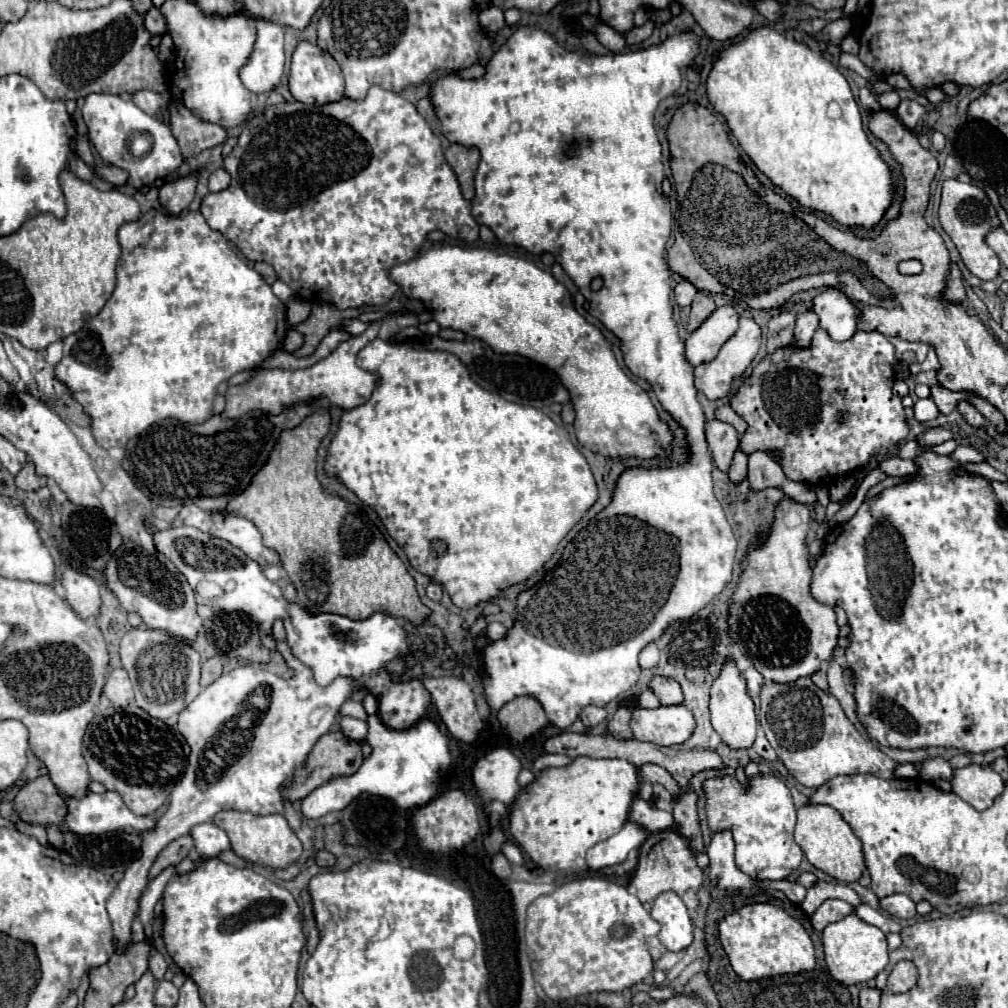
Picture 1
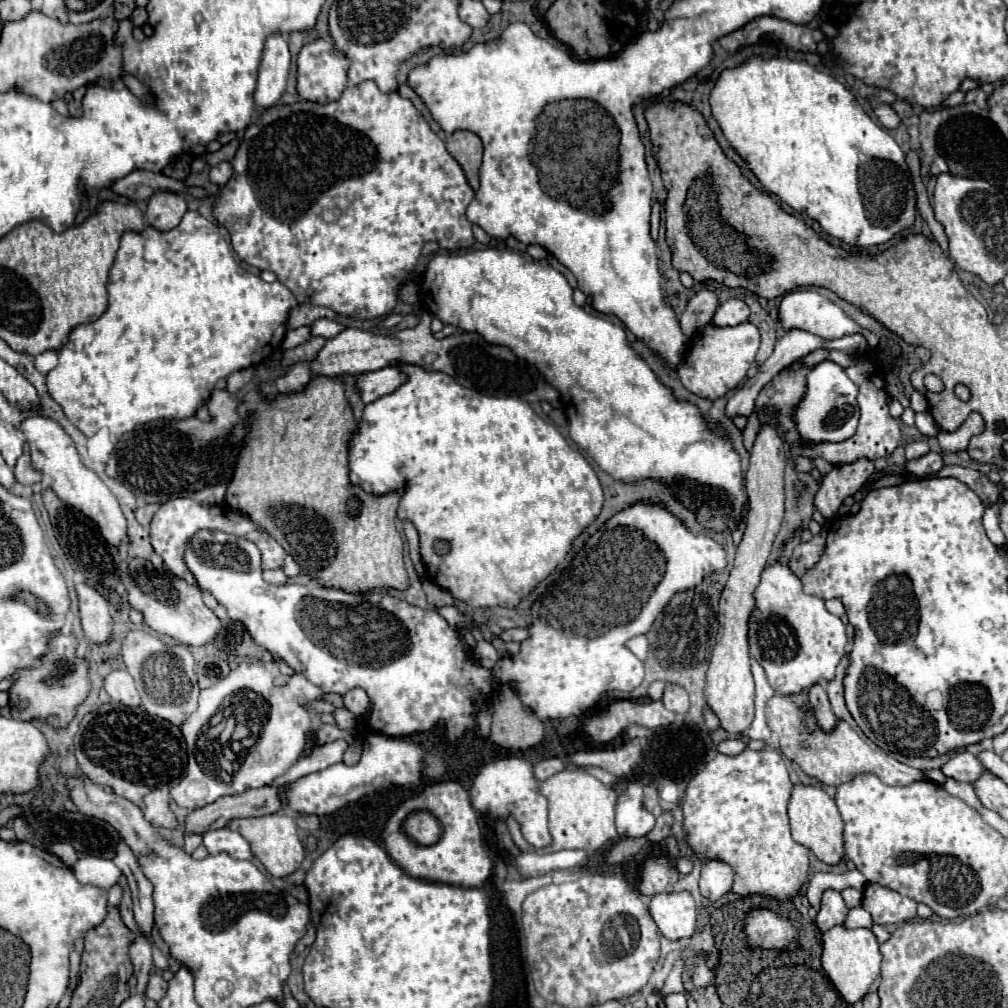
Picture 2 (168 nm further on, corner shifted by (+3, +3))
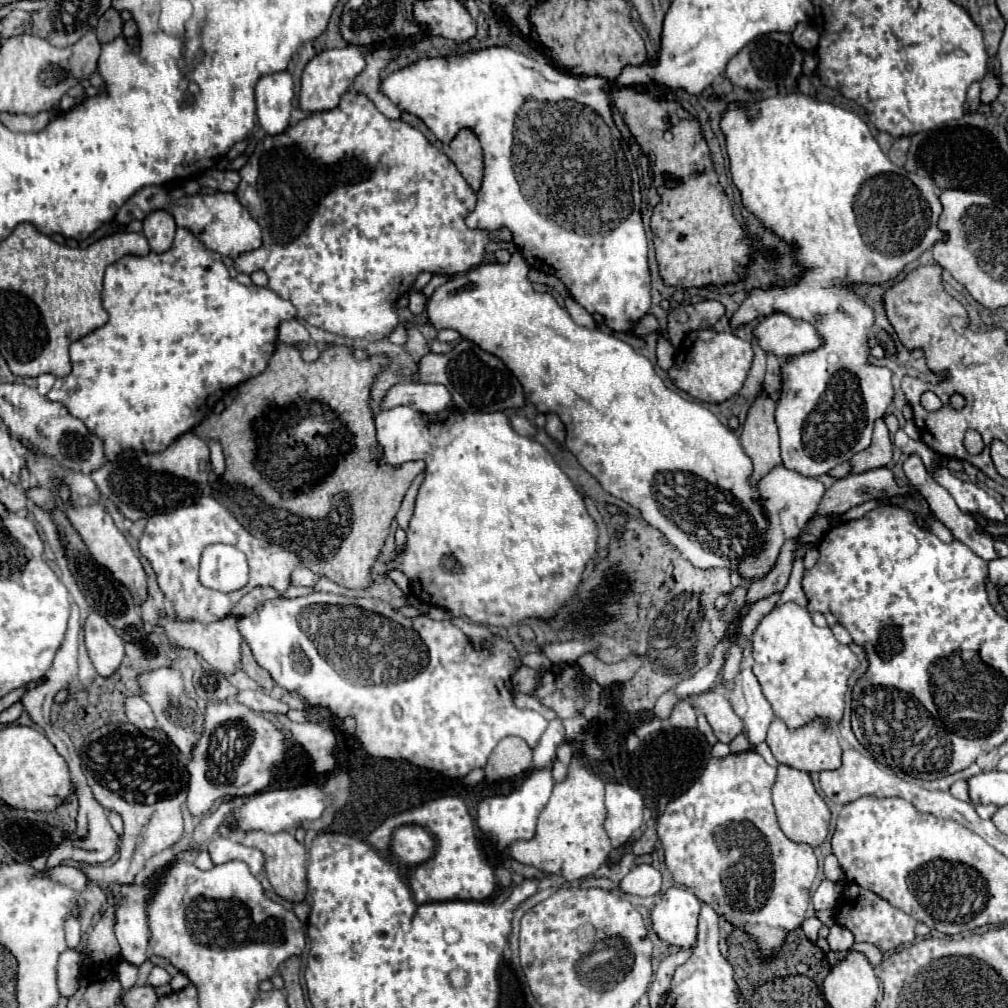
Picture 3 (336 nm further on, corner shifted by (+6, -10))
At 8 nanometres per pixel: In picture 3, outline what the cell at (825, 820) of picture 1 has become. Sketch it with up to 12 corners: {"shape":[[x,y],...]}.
{"shape":[[779,764],[773,804],[793,842],[813,848],[831,812],[809,772]]}

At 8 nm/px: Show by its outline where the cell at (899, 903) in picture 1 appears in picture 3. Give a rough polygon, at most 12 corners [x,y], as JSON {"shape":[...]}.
{"shape":[[855,882],[835,922],[881,952],[915,940],[909,914]]}

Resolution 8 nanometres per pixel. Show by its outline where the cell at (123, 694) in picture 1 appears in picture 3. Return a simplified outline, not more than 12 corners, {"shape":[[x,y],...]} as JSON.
{"shape":[[131,696],[125,712],[137,728],[157,728],[151,706]]}

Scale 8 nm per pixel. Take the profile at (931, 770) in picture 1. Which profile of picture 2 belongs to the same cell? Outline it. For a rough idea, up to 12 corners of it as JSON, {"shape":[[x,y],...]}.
{"shape":[[968,751],[954,753],[942,773],[972,783],[986,767]]}

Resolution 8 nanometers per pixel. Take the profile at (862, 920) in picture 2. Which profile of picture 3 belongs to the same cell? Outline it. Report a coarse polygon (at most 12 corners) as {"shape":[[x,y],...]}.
{"shape":[[833,924],[827,936],[831,950],[849,950],[853,934]]}

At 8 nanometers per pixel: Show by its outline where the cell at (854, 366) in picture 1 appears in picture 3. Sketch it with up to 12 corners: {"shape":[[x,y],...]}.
{"shape":[[883,420],[875,422],[871,448],[853,456],[853,472],[883,468],[893,444]]}

